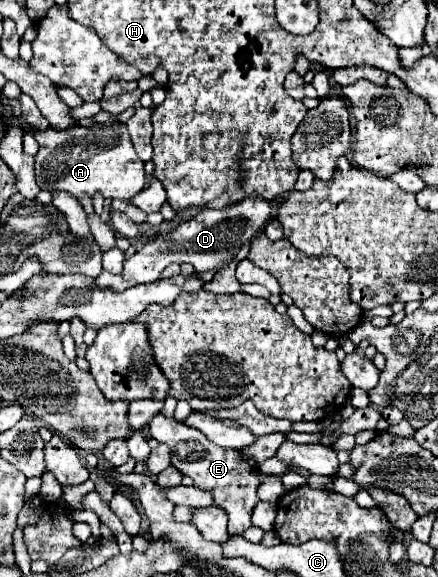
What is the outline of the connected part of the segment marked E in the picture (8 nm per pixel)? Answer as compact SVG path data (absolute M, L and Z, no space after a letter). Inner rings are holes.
M157 414L149 424L151 436L157 442L163 442L171 448L171 466L177 468L181 474L193 478L195 486L201 490L209 490L215 494L215 506L221 506L229 514L229 532L231 536L243 534L247 528L251 528L251 512L257 498L257 488L261 480L257 478L257 470L251 468L247 462L241 460L241 454L229 448L219 448L203 432L197 428L185 426L177 422L175 418L165 418L163 414Z

